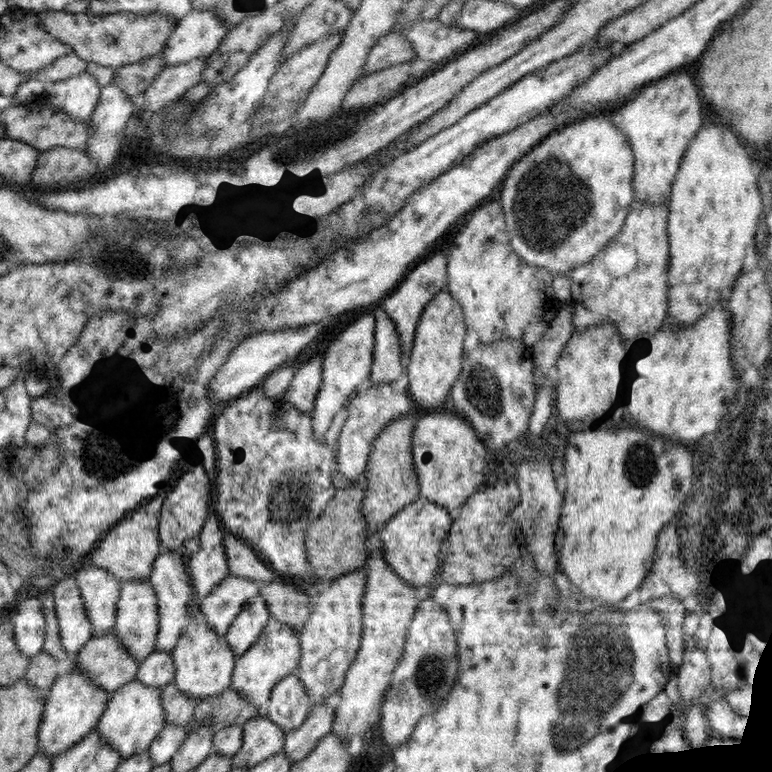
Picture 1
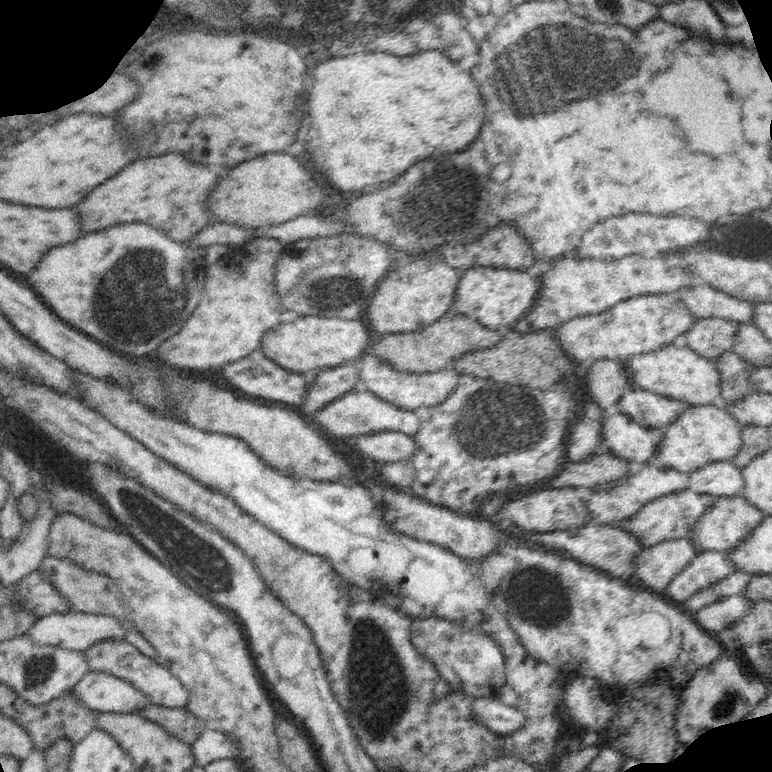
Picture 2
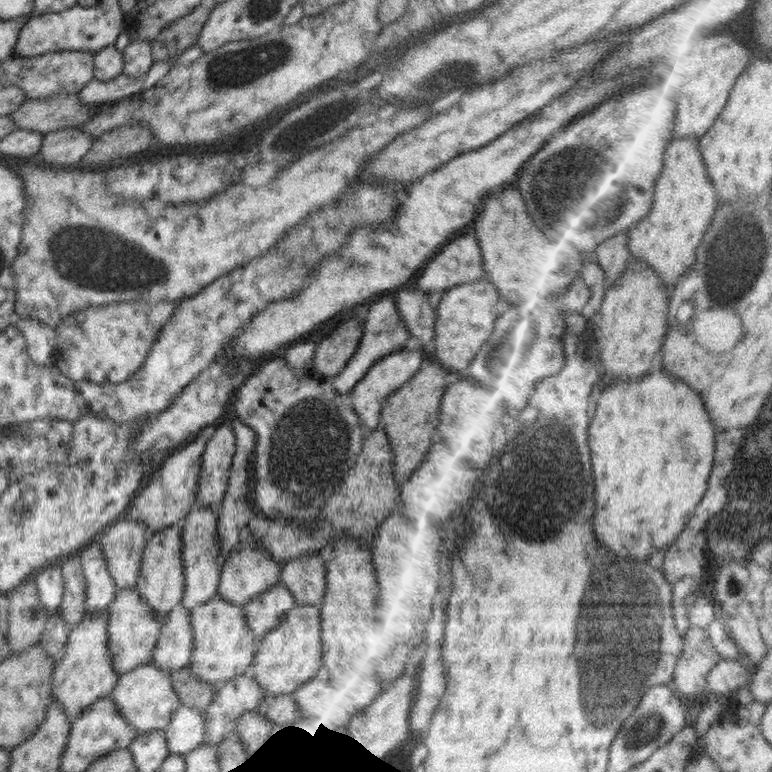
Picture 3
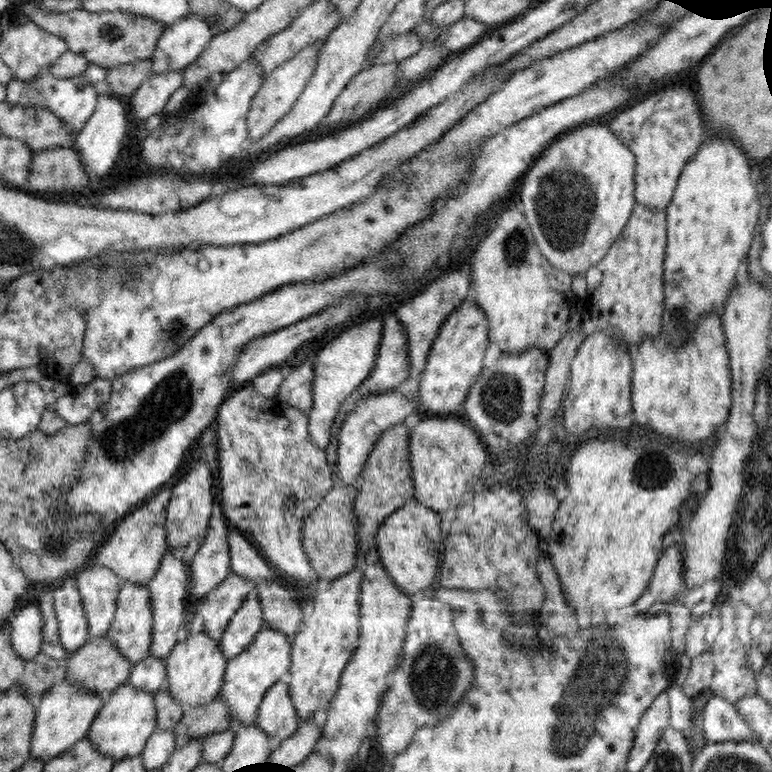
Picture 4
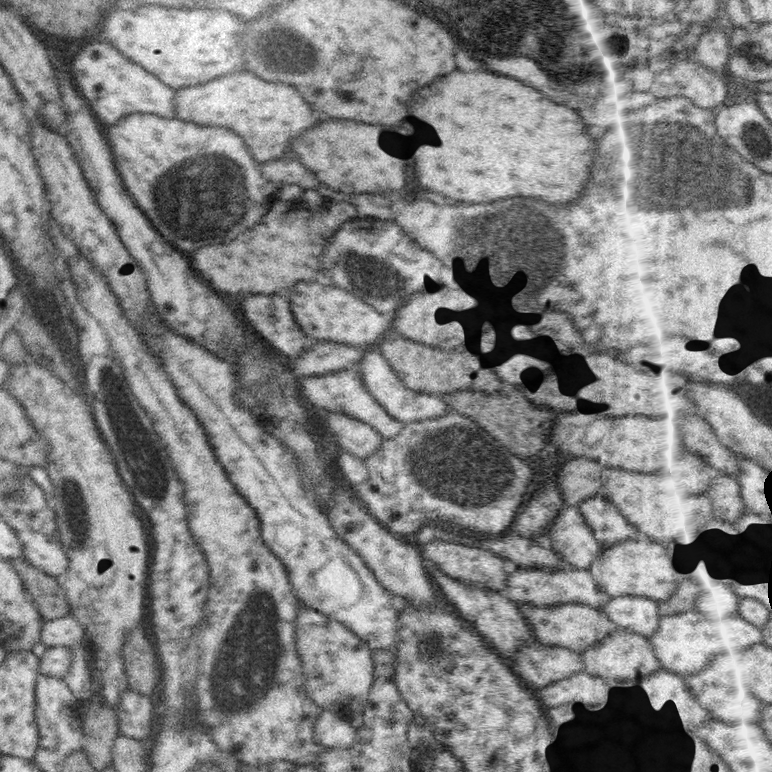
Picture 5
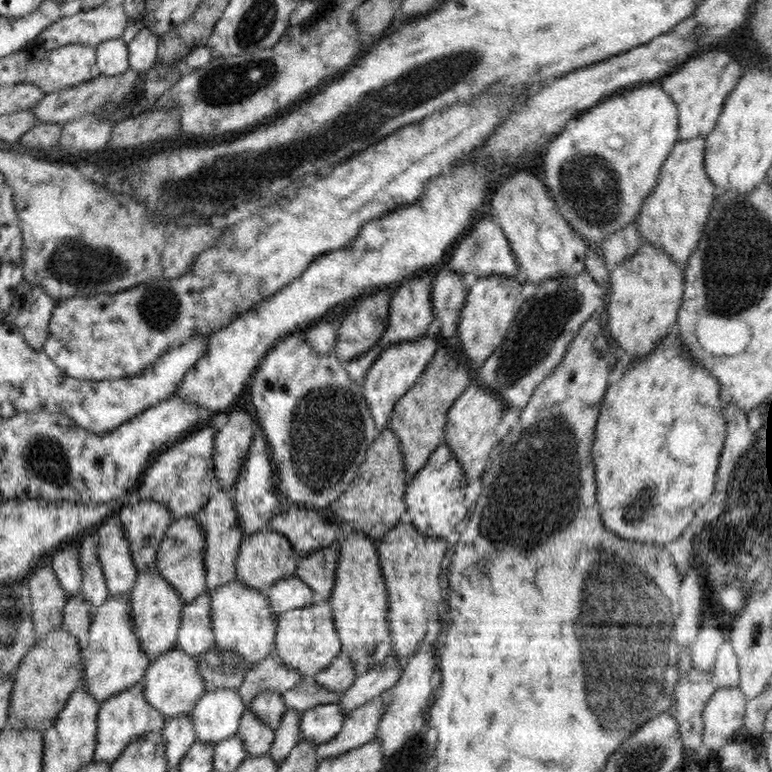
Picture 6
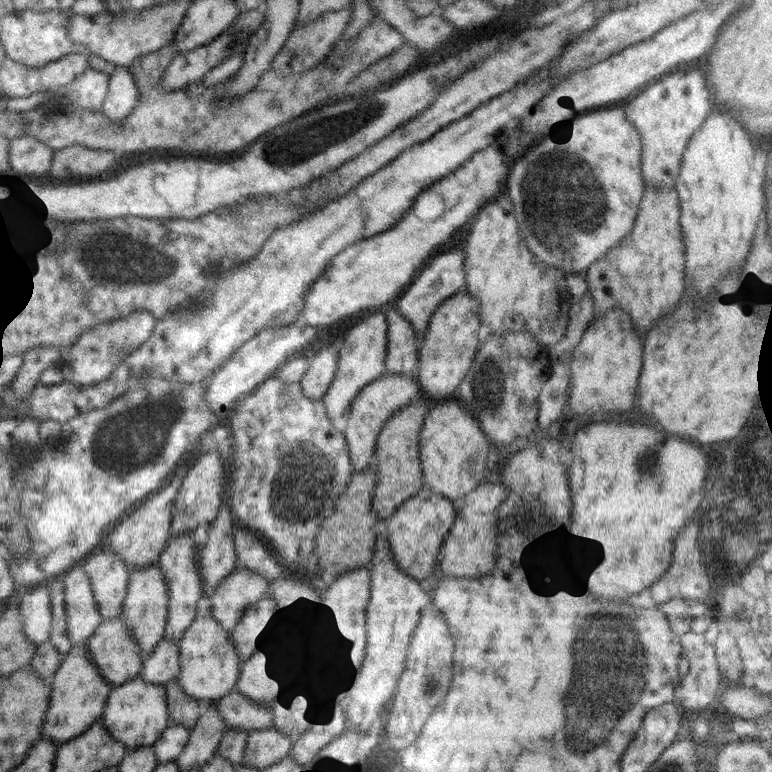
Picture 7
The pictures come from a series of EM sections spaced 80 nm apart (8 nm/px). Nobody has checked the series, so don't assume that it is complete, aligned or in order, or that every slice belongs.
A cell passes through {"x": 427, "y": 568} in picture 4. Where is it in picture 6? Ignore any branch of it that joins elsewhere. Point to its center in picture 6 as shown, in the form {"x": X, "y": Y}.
{"x": 435, "y": 500}

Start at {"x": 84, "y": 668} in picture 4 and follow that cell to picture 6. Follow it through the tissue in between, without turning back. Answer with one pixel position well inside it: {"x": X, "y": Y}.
{"x": 157, "y": 610}

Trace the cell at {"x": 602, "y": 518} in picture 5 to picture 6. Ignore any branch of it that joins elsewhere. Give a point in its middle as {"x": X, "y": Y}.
{"x": 288, "y": 594}

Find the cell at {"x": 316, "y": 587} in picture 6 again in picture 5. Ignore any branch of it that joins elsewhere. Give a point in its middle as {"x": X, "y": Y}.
{"x": 579, "y": 480}

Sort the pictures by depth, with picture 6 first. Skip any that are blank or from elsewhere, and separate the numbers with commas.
6, 3, 5, 2, 7, 1, 4

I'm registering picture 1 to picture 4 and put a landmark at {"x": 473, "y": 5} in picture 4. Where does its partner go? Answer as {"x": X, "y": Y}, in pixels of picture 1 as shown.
{"x": 472, "y": 11}

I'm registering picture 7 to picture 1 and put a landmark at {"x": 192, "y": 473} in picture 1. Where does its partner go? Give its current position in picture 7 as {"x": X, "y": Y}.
{"x": 201, "y": 466}

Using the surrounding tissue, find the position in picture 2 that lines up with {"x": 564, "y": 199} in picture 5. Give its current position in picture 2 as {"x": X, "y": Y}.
{"x": 460, "y": 136}

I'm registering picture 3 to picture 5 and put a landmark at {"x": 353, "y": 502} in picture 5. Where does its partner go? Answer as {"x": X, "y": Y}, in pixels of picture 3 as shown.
{"x": 259, "y": 362}

